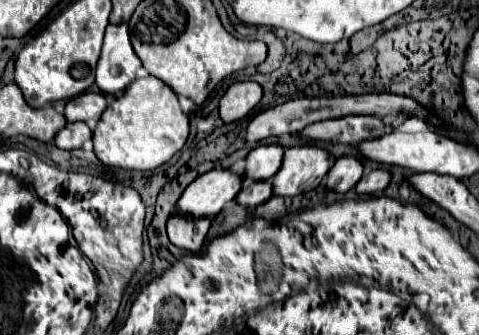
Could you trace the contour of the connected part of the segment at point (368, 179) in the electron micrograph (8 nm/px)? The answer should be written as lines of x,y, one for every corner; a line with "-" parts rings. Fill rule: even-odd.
371,170
355,184
355,192
359,196
373,196
377,192
383,192
387,184
389,184
389,174
385,170

